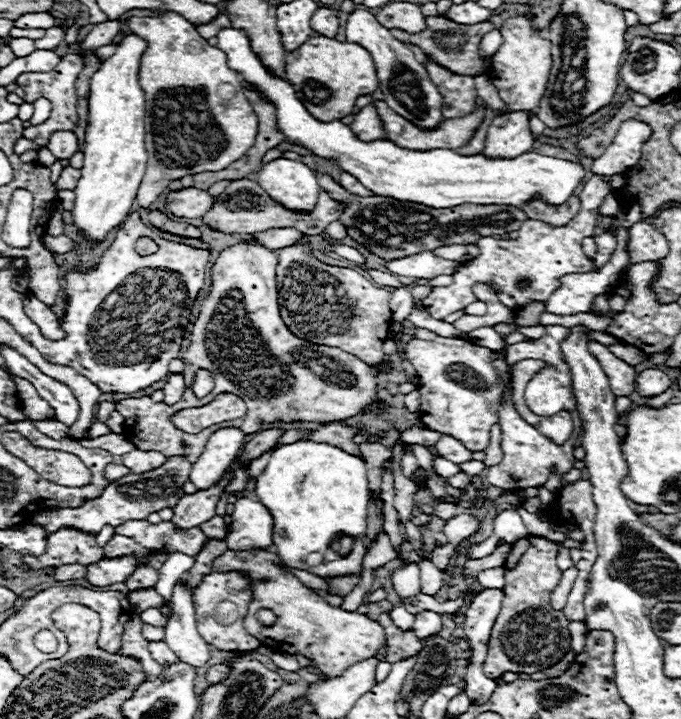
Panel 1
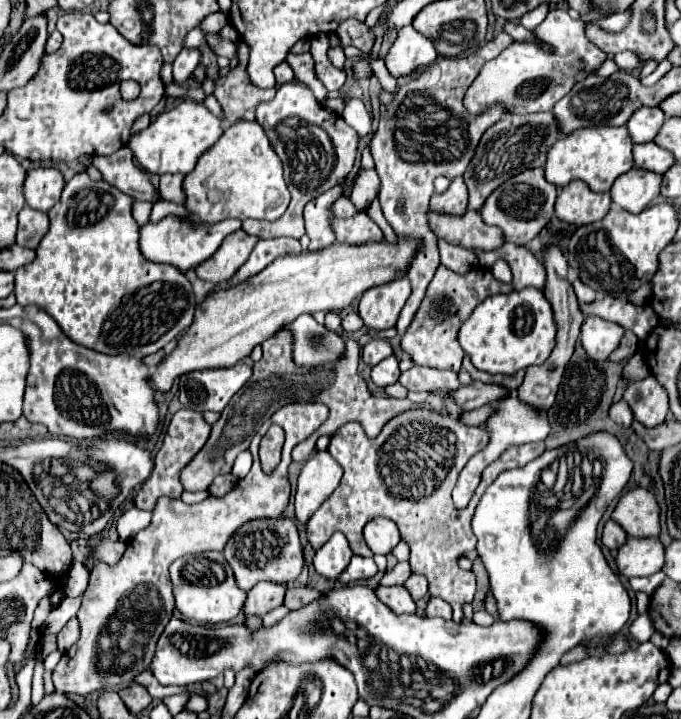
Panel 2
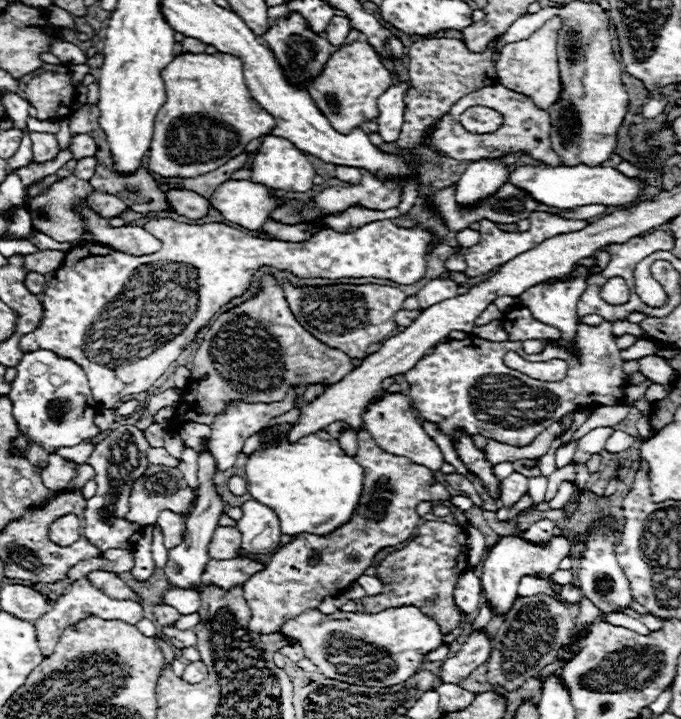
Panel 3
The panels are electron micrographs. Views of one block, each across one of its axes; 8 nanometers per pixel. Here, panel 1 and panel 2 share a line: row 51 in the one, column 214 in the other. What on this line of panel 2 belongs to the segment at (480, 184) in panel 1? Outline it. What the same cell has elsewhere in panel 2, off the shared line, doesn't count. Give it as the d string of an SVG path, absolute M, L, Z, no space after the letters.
M166 216L156 224L140 228L140 250L146 260L166 262L186 272L188 268L194 268L206 258L210 258L222 244L222 240L240 228L240 220L220 220L218 224L206 224L206 228L190 228L190 224L186 224L186 220L182 220L180 216Z

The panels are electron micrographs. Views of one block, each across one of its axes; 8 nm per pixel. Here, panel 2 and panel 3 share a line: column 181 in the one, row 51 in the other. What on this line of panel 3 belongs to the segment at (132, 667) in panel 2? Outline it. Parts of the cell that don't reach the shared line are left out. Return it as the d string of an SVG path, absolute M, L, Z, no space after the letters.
M554 16L540 30L536 30L530 38L506 44L500 50L500 58L496 62L498 84L510 90L544 90L544 104L554 104L560 100L560 70L556 58L556 34L562 26L562 18Z

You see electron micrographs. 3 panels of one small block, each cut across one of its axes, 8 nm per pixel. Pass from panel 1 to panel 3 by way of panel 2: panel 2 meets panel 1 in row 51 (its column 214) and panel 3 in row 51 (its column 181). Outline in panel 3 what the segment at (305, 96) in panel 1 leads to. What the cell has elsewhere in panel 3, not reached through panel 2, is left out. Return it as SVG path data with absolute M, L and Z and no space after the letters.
M352 42L332 54L324 74L308 86L308 92L318 110L328 118L334 130L352 132L360 124L378 118L378 96L392 84L392 72L382 64L380 56L368 42Z

